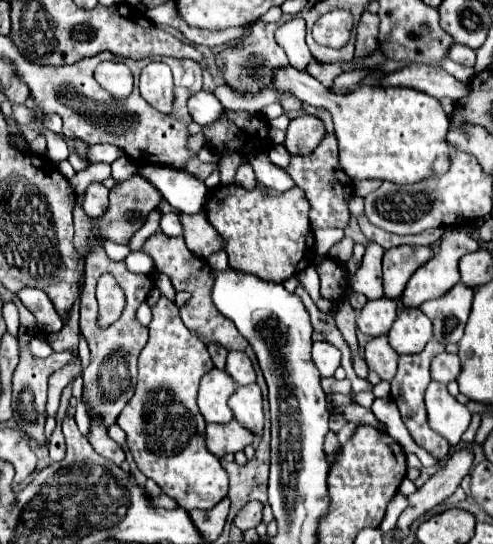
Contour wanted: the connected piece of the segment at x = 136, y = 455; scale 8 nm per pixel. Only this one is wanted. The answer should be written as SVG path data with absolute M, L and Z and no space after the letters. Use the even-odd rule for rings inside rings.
M165 295L159 297L153 307L153 321L149 323L149 341L139 355L139 381L131 401L117 417L117 425L127 435L129 451L141 469L141 473L153 479L161 491L173 497L187 511L191 509L211 509L221 499L227 497L229 477L221 467L219 459L211 455L205 447L205 419L197 407L197 387L201 377L213 369L211 357L207 353L207 345L185 327L179 315L179 307L169 301Z

